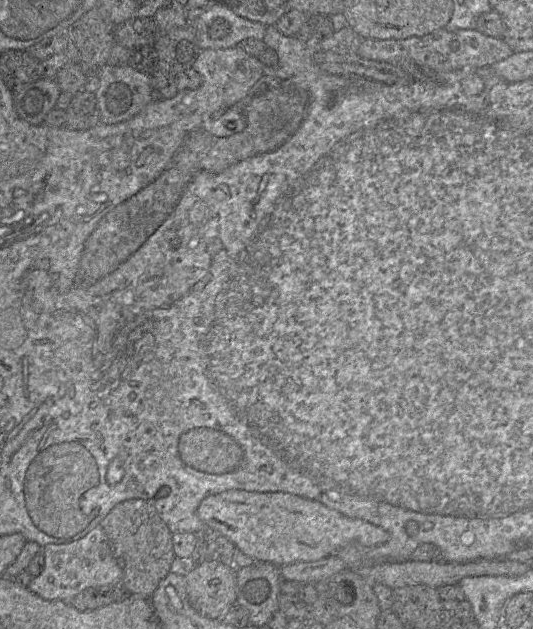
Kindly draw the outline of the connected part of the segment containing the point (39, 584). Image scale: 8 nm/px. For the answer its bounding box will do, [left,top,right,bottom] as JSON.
[28,524,122,602]

